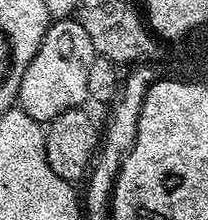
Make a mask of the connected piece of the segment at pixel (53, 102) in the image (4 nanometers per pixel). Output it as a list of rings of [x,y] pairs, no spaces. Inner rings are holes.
[[[53,20],[35,58],[31,58],[31,66],[27,66],[23,74],[23,82],[17,91],[19,107],[31,118],[42,122],[53,120],[72,108],[82,107],[89,100],[87,74],[94,55],[93,43],[87,38],[87,30],[83,30],[80,20]]]

